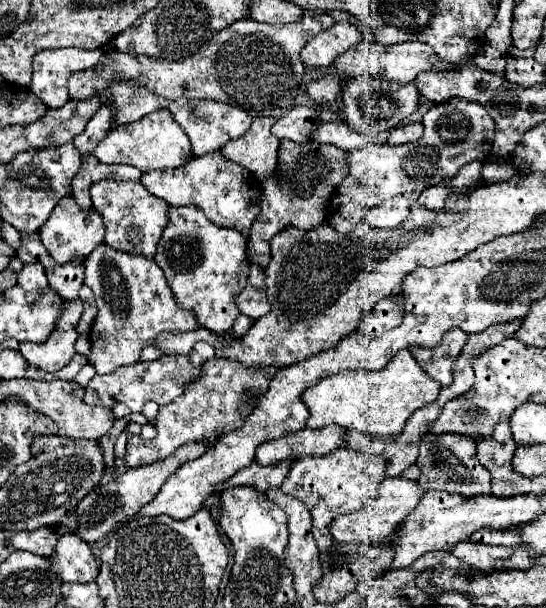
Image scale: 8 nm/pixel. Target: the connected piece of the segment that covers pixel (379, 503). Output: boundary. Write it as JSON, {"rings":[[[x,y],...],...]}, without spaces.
{"rings":[[[393,476],[387,478],[381,486],[379,486],[379,496],[375,500],[375,504],[369,504],[357,512],[351,514],[341,514],[331,522],[331,534],[337,542],[373,542],[379,544],[379,540],[387,538],[401,522],[405,516],[409,516],[409,512],[419,504],[419,498],[423,494],[419,494],[419,484],[405,480],[401,476]]]}

